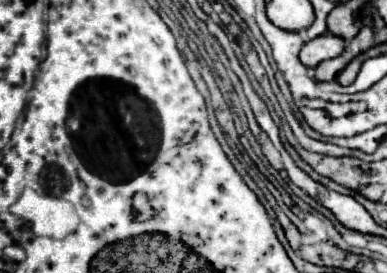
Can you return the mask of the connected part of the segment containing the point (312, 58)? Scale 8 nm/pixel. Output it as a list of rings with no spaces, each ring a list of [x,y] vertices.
[[[326,32],[304,44],[304,48],[300,50],[300,62],[308,68],[316,68],[320,62],[340,56],[344,52],[344,46],[346,44],[342,38]]]

